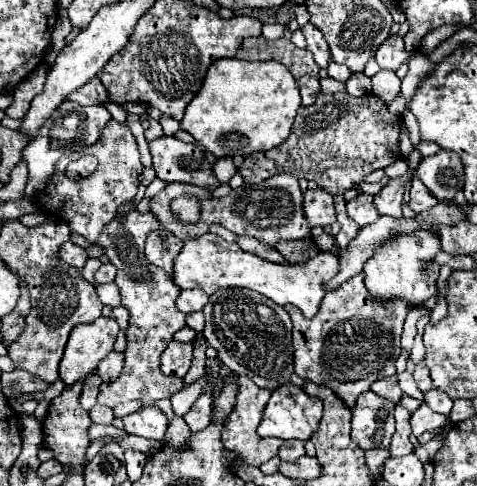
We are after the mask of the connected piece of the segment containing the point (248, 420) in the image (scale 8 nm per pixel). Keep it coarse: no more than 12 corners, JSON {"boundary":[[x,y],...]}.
{"boundary":[[238,375],[238,397],[222,429],[224,449],[254,467],[282,439],[256,432],[270,389]]}

